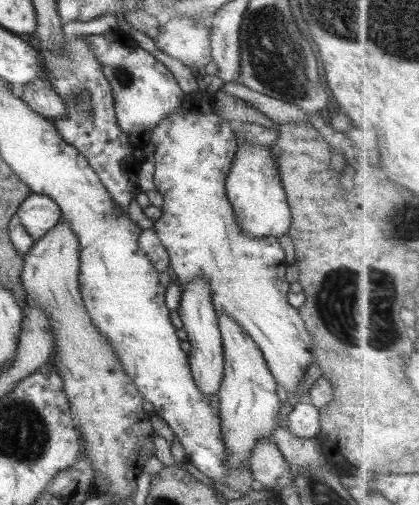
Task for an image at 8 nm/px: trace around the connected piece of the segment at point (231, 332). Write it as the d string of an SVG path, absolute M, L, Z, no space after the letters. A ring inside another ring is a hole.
M218 312L217 317L224 359L224 376L217 392L221 435L227 450L227 464L241 468L245 462L249 466L249 456L257 442L269 436L273 438L282 401L278 397L276 379L258 345L223 312Z

